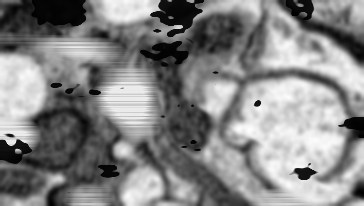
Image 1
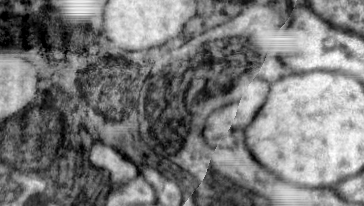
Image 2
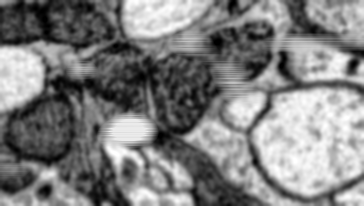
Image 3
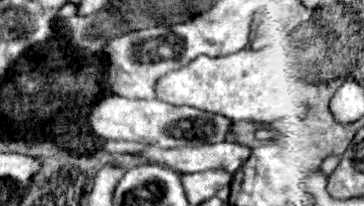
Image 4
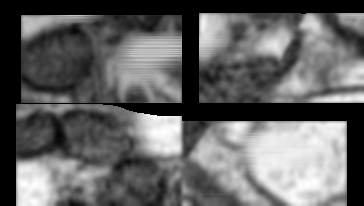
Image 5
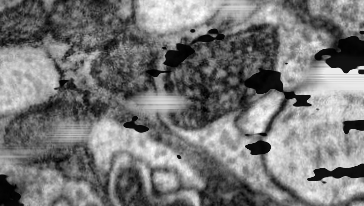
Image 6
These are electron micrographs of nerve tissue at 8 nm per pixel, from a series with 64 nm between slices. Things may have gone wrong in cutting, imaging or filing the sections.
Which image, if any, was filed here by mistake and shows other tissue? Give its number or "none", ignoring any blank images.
4

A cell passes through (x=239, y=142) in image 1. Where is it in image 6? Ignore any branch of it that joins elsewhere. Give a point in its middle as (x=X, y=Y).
(x=255, y=121)

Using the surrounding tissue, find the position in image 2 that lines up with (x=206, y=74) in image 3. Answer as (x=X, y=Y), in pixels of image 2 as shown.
(x=201, y=86)

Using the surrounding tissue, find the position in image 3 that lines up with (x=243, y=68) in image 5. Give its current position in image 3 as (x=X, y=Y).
(x=243, y=35)

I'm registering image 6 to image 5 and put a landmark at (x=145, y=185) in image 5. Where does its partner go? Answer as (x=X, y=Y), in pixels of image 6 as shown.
(x=130, y=65)

